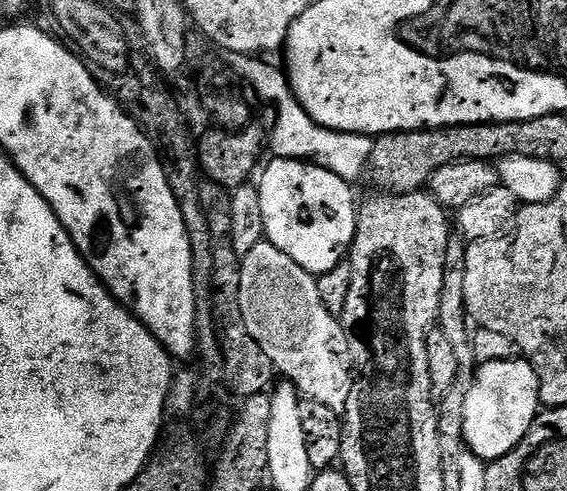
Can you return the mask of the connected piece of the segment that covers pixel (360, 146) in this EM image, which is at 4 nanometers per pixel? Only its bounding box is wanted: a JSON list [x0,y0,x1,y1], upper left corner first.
[226,55,375,181]

